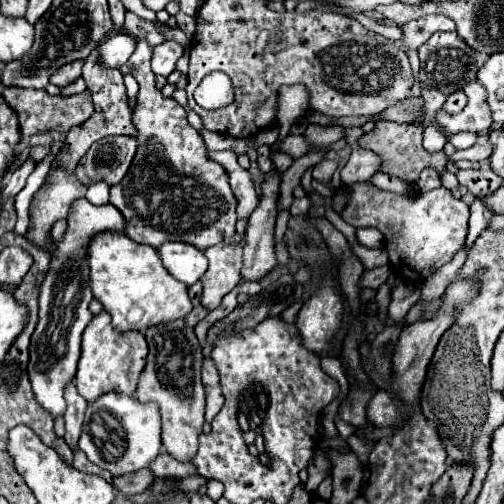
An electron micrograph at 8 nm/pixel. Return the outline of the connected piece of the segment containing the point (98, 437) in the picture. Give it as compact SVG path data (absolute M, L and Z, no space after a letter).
M102 395L94 403L88 403L78 447L94 465L108 469L114 477L148 467L162 451L158 407L154 403L140 403L126 395Z

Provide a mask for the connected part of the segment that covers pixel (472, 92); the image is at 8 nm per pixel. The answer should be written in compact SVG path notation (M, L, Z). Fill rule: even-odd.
M470 81L464 87L464 93L468 97L466 107L456 115L446 115L444 111L438 111L436 119L448 133L458 131L474 131L482 133L492 125L490 107L486 107L486 89L478 81Z

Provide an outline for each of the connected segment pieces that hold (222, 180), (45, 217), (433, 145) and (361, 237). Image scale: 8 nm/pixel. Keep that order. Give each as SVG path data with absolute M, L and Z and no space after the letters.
M140 39L138 49L135 49L130 59L120 68L122 74L131 74L139 83L136 107L132 111L138 151L124 179L116 183L114 187L110 187L110 203L116 209L120 209L120 213L124 215L126 235L136 243L150 245L156 249L166 241L192 243L192 229L196 229L196 235L194 235L196 247L218 245L222 239L228 239L230 235L234 235L234 223L236 223L236 199L230 191L226 169L208 157L208 147L204 143L204 137L188 123L186 109L178 105L172 97L162 97L162 93L156 89L155 75L150 65L151 56L152 47L148 47L148 43Z
M56 171L48 177L48 185L42 185L30 205L30 231L28 239L36 245L46 245L50 229L56 219L66 219L70 203L86 195L86 185L82 185L74 175Z
M434 127L424 129L424 147L428 151L440 151L444 147L444 143L446 143L446 139Z
M364 227L364 229L358 229L356 231L356 237L358 241L364 245L364 247L370 247L370 249L376 249L376 247L382 247L384 245L384 237L378 229L374 227Z

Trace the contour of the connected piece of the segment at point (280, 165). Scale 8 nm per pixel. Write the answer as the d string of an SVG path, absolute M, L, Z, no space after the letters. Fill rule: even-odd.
M276 151L276 153L272 153L272 163L278 171L286 171L292 165L292 157L282 153L282 151Z

